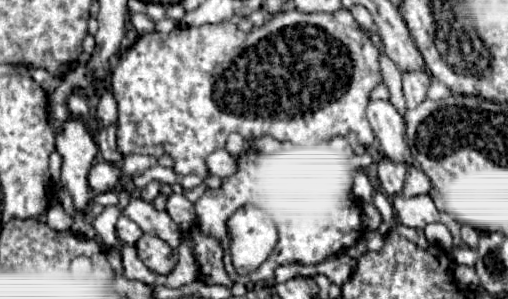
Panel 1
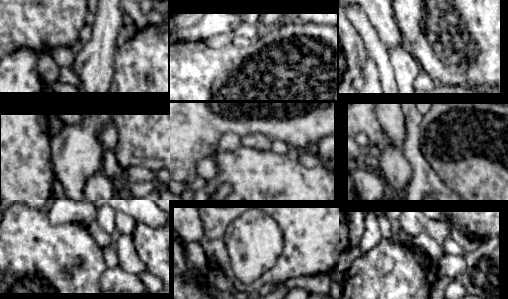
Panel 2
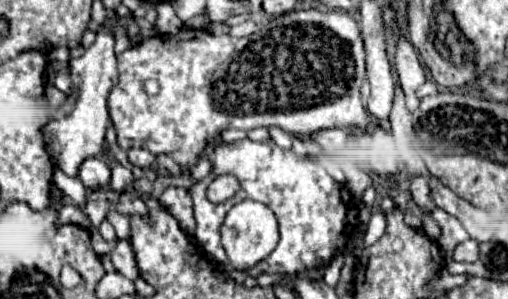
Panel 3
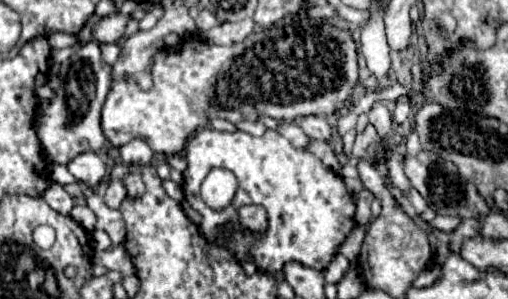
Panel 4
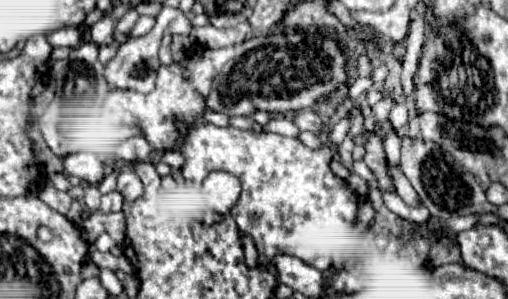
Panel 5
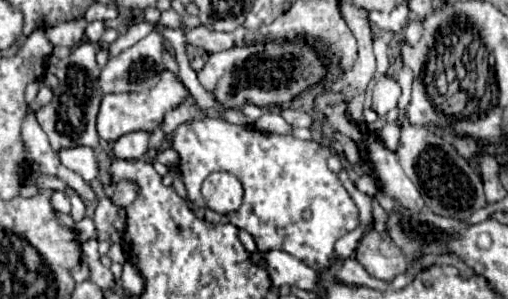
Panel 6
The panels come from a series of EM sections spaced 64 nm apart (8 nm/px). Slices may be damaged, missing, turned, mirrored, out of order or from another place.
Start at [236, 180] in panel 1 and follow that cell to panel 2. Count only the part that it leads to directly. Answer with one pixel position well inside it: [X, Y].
[321, 225]

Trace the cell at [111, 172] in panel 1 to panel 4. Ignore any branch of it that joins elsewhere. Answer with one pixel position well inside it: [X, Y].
[88, 167]

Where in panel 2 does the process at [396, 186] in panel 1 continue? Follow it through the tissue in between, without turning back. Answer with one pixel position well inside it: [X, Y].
[397, 169]

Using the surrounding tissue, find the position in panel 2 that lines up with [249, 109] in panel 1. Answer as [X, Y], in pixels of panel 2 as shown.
[244, 112]

